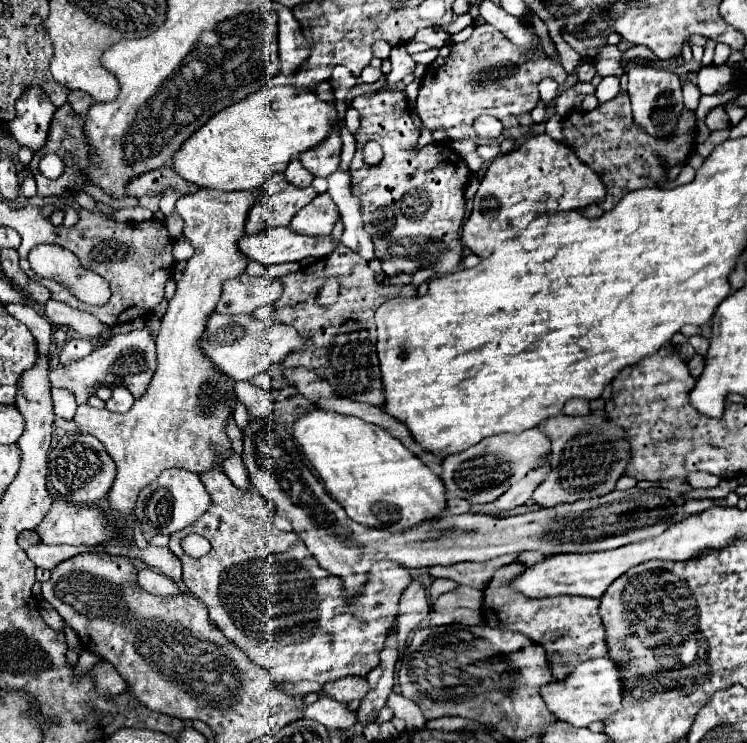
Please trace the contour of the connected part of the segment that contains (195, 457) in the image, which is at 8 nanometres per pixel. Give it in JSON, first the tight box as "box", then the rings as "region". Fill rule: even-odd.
{"box":[72,188,260,524],"region":[[[260,188],[244,192],[200,190],[178,198],[176,212],[184,220],[184,236],[196,252],[188,260],[176,294],[160,320],[162,328],[156,336],[158,368],[148,390],[136,398],[132,408],[124,414],[82,404],[72,418],[80,432],[96,436],[116,462],[116,480],[108,494],[108,514],[120,524],[132,516],[138,492],[144,484],[154,482],[164,470],[182,468],[204,472],[218,468],[222,460],[232,454],[226,426],[236,406],[234,380],[212,364],[200,342],[208,316],[220,300],[222,282],[240,276],[248,264],[248,258],[236,248],[236,240],[244,234],[248,208],[258,196]]]}

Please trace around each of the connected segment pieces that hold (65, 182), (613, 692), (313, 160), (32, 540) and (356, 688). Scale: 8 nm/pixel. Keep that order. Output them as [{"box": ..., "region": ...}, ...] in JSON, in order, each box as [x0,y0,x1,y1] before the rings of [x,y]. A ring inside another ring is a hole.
[{"box":[28,102,92,204],"region":[[[68,102],[56,110],[56,114],[54,114],[54,118],[50,122],[48,140],[34,154],[34,158],[32,158],[32,162],[28,166],[30,172],[36,176],[38,196],[42,196],[42,198],[54,198],[56,196],[58,198],[58,196],[62,196],[62,192],[66,192],[66,200],[70,204],[70,202],[74,202],[74,194],[76,192],[82,192],[86,188],[86,184],[92,184],[92,178],[88,174],[88,168],[90,168],[90,162],[92,162],[92,158],[90,158],[92,156],[92,146],[88,144],[88,138],[86,138],[86,132],[84,132],[84,120],[86,118],[80,116],[80,114],[76,114]],[[50,152],[58,152],[64,158],[64,164],[66,164],[66,170],[64,170],[64,174],[58,180],[50,180],[50,178],[42,176],[40,170],[38,170],[40,158],[46,156],[46,154],[50,154]]]},{"box":[542,656,624,726],"region":[[[610,656],[594,658],[578,664],[564,682],[554,682],[542,688],[542,698],[546,700],[548,710],[558,718],[572,726],[588,726],[596,720],[606,720],[614,716],[622,708],[624,686],[620,678],[622,666],[614,662]]]},{"box":[300,134,342,178],"region":[[[332,134],[332,140],[328,140],[328,144],[322,144],[312,152],[304,152],[304,156],[300,156],[300,162],[312,176],[328,178],[332,172],[338,170],[340,146],[342,146],[340,136]]]},{"box":[17,530,40,550],"region":[[[28,530],[28,532],[24,532],[24,534],[21,533],[18,536],[17,543],[21,548],[24,548],[24,550],[28,550],[30,546],[36,546],[36,544],[40,544],[40,538],[38,538],[38,534],[36,534],[36,532]]]},{"box":[322,676,368,702],"region":[[[346,676],[334,682],[326,682],[322,688],[322,696],[334,698],[338,702],[350,702],[352,698],[360,698],[364,696],[364,692],[368,690],[368,682],[360,676]]]}]

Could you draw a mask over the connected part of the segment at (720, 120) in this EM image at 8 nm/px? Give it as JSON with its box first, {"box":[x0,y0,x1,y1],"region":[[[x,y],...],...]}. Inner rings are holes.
{"box":[706,108,730,130],"region":[[[714,108],[708,116],[706,116],[706,126],[710,130],[724,130],[724,128],[730,128],[730,118],[726,114],[724,108]]]}

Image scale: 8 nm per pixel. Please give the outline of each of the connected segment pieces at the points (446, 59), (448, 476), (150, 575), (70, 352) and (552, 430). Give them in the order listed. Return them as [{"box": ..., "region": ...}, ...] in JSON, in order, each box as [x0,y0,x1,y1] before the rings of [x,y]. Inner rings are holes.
[{"box":[416,22,568,146],"region":[[[486,22],[474,24],[474,32],[466,42],[442,46],[438,58],[428,66],[428,74],[424,76],[418,90],[416,110],[424,126],[430,132],[444,130],[450,142],[472,140],[476,142],[476,146],[482,144],[484,140],[480,140],[472,128],[472,122],[480,114],[490,114],[496,116],[500,122],[504,122],[504,134],[496,140],[488,140],[488,144],[500,144],[502,140],[508,138],[518,140],[530,134],[534,126],[530,110],[538,100],[538,88],[536,88],[538,80],[548,76],[566,80],[568,76],[560,66],[548,64],[548,60],[538,60],[540,56],[544,56],[540,44],[538,52],[528,52],[524,48],[516,48],[502,34],[498,34],[498,46],[494,54],[488,52],[488,32],[490,32],[488,28],[492,26],[488,26]],[[498,66],[508,66],[508,68],[498,68]]]},{"box":[442,428,550,504],"region":[[[536,428],[524,430],[522,434],[496,434],[488,436],[482,442],[450,454],[442,462],[442,482],[446,486],[446,492],[456,498],[464,498],[472,504],[486,504],[494,502],[500,494],[504,494],[514,482],[526,476],[530,468],[534,468],[546,454],[550,454],[550,444],[544,434],[540,434]]]},{"box":[136,568,180,596],"region":[[[148,568],[136,572],[136,582],[142,590],[146,590],[150,594],[168,596],[168,594],[178,594],[180,592],[180,586],[176,582],[172,582],[164,574],[160,574],[156,570],[148,570]]]},{"box":[60,340,92,366],"region":[[[68,340],[66,346],[60,352],[60,364],[66,366],[70,362],[76,362],[80,358],[84,358],[86,354],[92,352],[92,344],[90,340]]]},{"box":[532,414,630,508],"region":[[[566,414],[542,420],[536,428],[544,432],[552,442],[552,454],[550,454],[552,472],[534,490],[532,494],[534,504],[548,508],[560,502],[576,502],[580,498],[604,496],[608,490],[614,490],[614,484],[624,474],[630,456],[622,428],[616,428],[604,416],[594,418],[594,416],[566,416]]]}]

